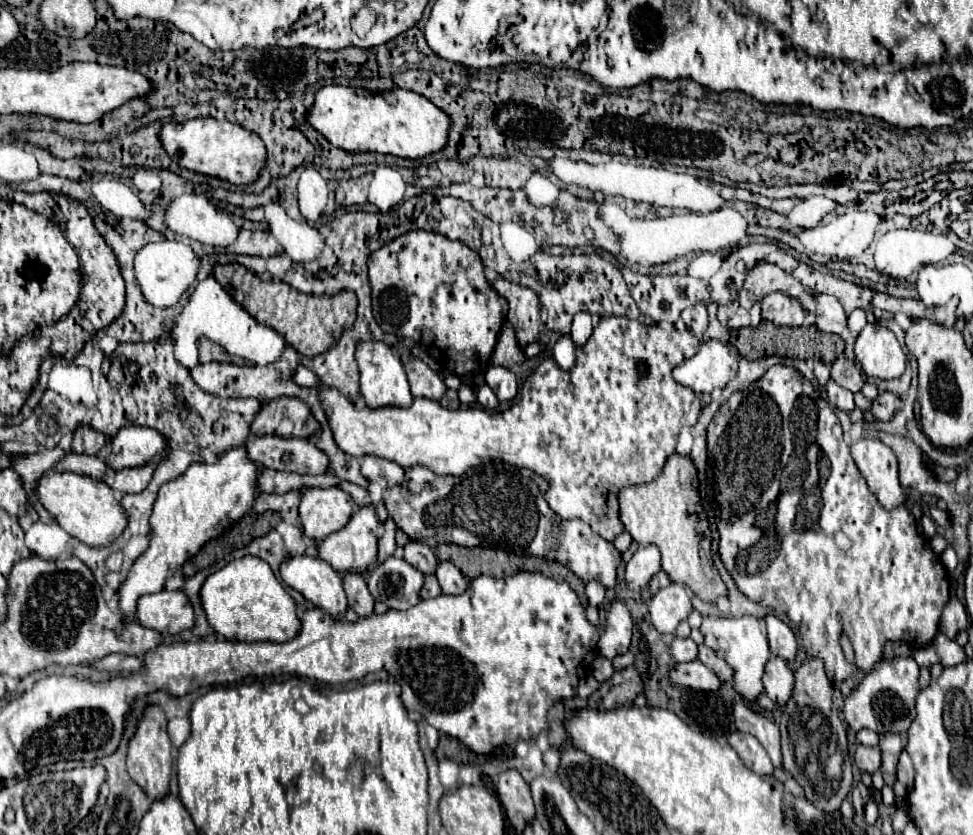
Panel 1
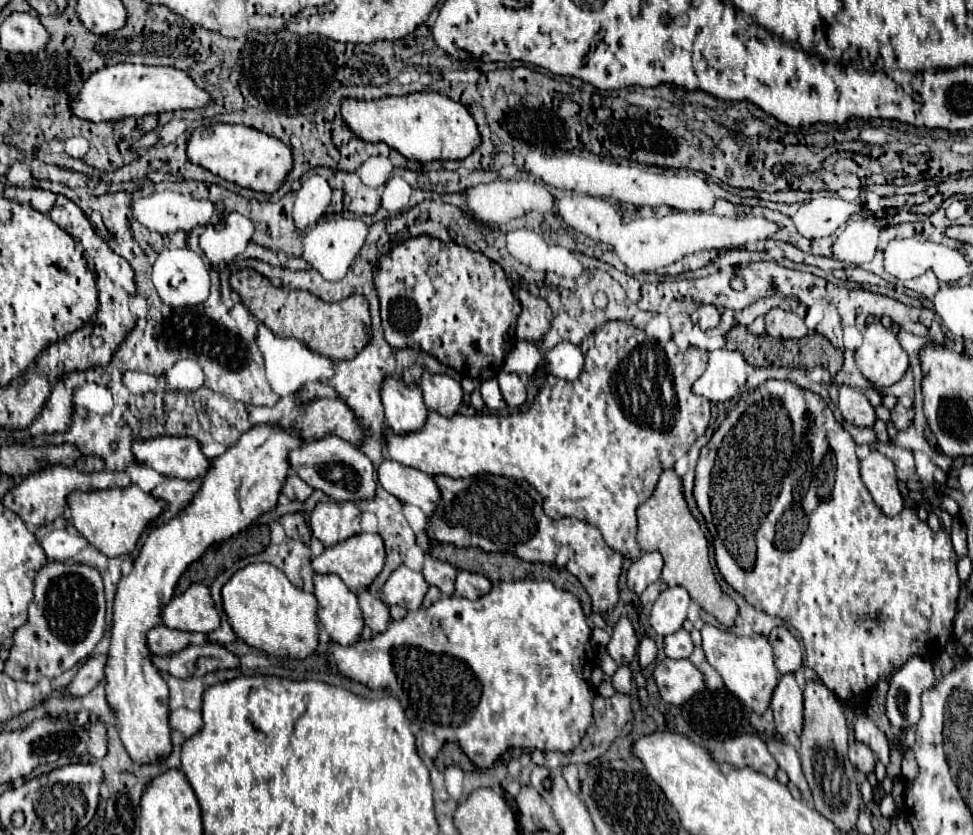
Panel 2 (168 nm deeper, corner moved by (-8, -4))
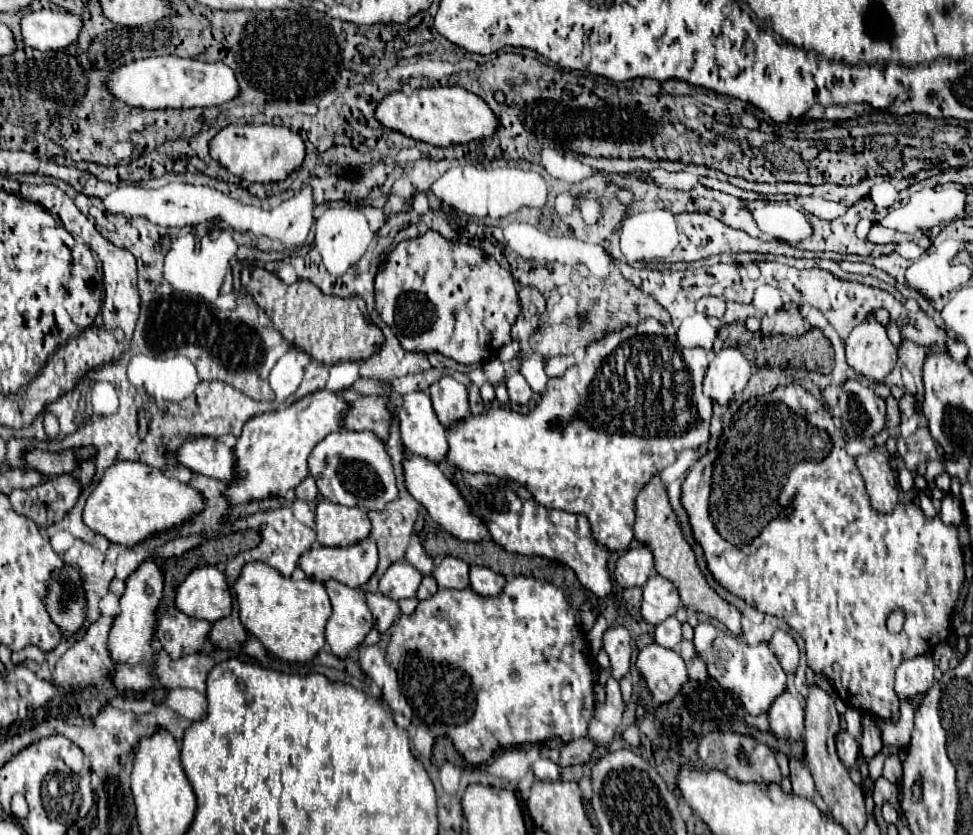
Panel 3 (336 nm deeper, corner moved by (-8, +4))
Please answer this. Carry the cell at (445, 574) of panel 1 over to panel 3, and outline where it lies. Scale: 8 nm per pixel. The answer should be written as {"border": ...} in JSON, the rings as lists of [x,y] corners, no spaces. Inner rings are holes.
{"border":[[[471,566],[469,570],[469,586],[481,594],[481,596],[497,596],[503,586],[505,578],[491,568],[481,568],[481,566]]]}

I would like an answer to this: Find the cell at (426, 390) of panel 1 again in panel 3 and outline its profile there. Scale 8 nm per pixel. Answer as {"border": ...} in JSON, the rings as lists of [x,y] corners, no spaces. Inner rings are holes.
{"border":[[[443,376],[441,380],[433,382],[429,386],[429,394],[431,394],[435,414],[443,426],[449,426],[471,414],[467,404],[465,384],[453,380],[451,376]]]}

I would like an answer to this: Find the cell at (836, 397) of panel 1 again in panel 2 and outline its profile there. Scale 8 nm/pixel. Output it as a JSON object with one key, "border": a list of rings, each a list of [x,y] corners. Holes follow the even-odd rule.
{"border":[[[839,386],[837,408],[841,410],[845,422],[857,428],[873,428],[877,420],[875,408],[869,404],[867,396],[861,390],[855,390],[851,386]]]}

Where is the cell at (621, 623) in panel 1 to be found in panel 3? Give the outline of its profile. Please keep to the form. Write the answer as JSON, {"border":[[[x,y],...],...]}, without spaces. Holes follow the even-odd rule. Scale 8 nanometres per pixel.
{"border":[[[613,626],[603,636],[603,648],[611,658],[611,674],[615,680],[621,680],[631,662],[631,636],[625,626]]]}

